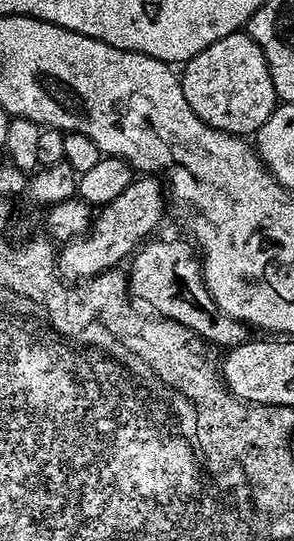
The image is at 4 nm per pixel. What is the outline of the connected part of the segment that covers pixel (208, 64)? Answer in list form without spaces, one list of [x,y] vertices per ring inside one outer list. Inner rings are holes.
[[[247,31],[232,32],[226,38],[218,38],[218,42],[206,46],[206,50],[187,61],[183,68],[179,73],[182,94],[186,94],[190,110],[194,110],[194,114],[212,128],[248,138],[278,107],[266,58],[258,42],[254,42]]]

